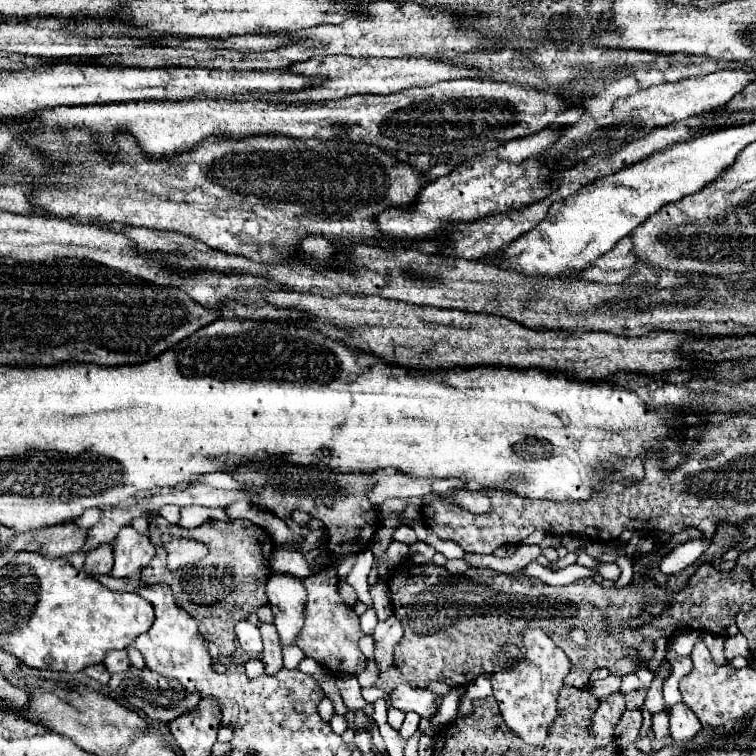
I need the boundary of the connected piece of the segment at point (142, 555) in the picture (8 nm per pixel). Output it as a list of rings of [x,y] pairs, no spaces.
[[[133,526],[121,528],[115,544],[115,566],[111,570],[113,578],[137,578],[137,574],[151,562],[155,556],[155,546],[147,534],[139,534]]]

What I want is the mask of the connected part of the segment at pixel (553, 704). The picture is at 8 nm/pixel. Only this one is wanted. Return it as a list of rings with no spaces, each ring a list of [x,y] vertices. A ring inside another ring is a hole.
[[[525,630],[523,640],[527,652],[519,658],[515,668],[491,674],[493,696],[499,702],[499,712],[505,724],[517,732],[525,744],[543,746],[557,718],[557,698],[563,688],[563,680],[571,670],[571,662],[543,630]]]

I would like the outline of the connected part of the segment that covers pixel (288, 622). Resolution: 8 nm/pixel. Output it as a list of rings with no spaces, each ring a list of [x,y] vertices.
[[[273,574],[267,582],[267,598],[275,612],[275,622],[281,638],[281,646],[295,644],[303,628],[305,588],[299,578],[291,574]]]

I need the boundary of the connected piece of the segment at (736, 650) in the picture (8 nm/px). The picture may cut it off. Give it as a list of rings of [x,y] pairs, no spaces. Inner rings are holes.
[[[737,634],[737,636],[731,636],[731,638],[725,640],[725,657],[727,660],[739,655],[746,657],[749,652],[749,645],[747,640],[745,640],[745,636]]]

